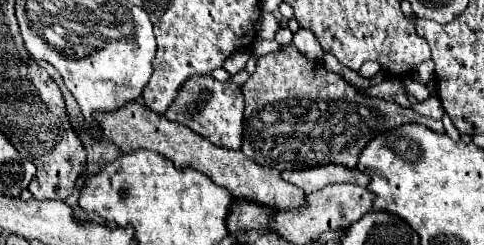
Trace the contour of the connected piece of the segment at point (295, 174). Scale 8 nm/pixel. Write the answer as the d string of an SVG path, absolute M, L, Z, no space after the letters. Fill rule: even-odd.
M323 165L315 169L295 169L283 171L281 177L301 187L305 193L313 193L315 189L323 189L333 183L355 183L365 187L369 183L367 173L359 173L357 169L343 169L341 165Z

